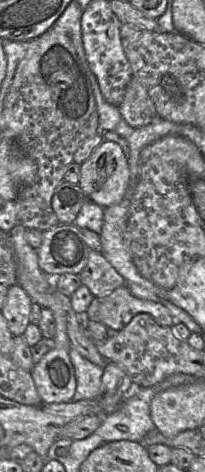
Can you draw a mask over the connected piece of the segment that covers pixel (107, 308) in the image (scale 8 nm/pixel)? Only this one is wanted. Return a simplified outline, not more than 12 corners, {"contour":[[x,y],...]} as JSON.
{"contour":[[126,286],[94,297],[85,319],[122,331],[138,314],[165,327],[166,306],[139,299]]}

